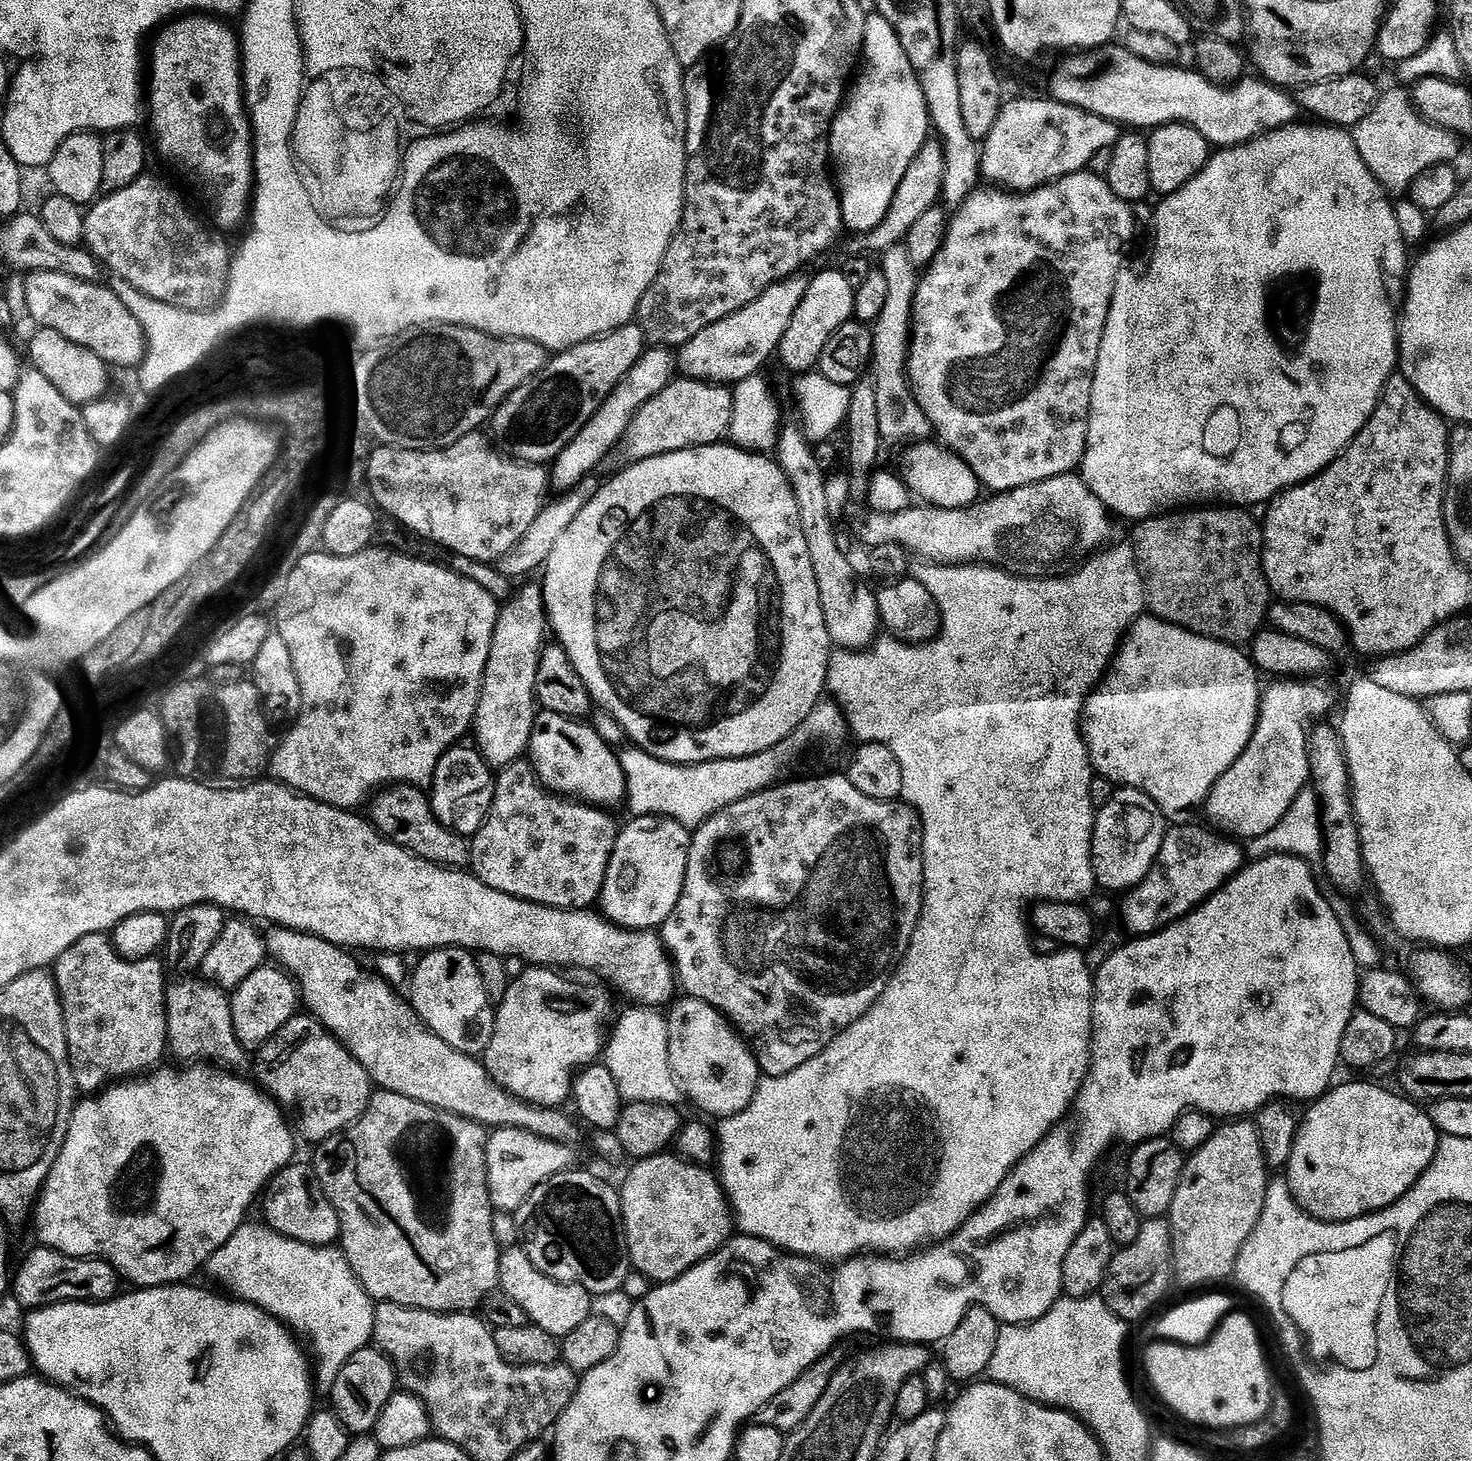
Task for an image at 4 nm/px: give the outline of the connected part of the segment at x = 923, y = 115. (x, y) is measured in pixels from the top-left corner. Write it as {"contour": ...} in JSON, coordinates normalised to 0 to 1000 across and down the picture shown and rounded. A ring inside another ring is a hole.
{"contour":[[[597,10],[590,10],[586,46],[565,83],[563,94],[571,143],[577,159],[591,159],[598,154],[599,149],[602,149],[602,144],[605,144],[605,138],[615,116],[618,116],[624,103],[626,103],[631,94],[630,70],[622,48],[613,33],[607,18]]]}

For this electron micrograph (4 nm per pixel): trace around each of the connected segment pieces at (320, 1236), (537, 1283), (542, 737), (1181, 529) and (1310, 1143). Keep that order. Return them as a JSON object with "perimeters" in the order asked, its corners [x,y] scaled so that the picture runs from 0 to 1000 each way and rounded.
{"perimeters":[[[[199,795],[183,807],[177,824],[179,830],[179,836],[181,840],[198,849],[213,854],[225,854],[231,847],[229,830],[217,812],[214,802],[207,797]]],[[[343,854],[340,858],[340,877],[339,884],[343,884],[362,907],[368,908],[372,914],[382,916],[387,913],[387,910],[395,908],[398,902],[402,900],[403,886],[397,882],[391,879],[380,879],[368,872],[360,864],[355,854]]],[[[368,487],[363,494],[359,515],[365,535],[376,543],[393,546],[403,552],[416,552],[413,550],[425,547],[427,539],[421,517],[406,504],[401,495]]],[[[815,346],[812,349],[797,349],[787,353],[781,353],[775,356],[768,368],[770,378],[772,379],[772,388],[774,389],[774,394],[777,397],[777,407],[779,416],[787,424],[791,424],[793,427],[800,427],[813,435],[821,435],[823,438],[829,438],[831,441],[845,442],[853,437],[855,433],[859,429],[861,417],[865,413],[865,406],[859,392],[859,362],[855,355],[850,353],[850,350],[842,346]]],[[[909,742],[889,758],[892,758],[887,762],[886,767],[885,764],[874,797],[875,813],[880,823],[889,832],[901,838],[922,835],[923,832],[933,832],[950,823],[971,799],[977,782],[972,763],[965,756],[932,742]]]]}

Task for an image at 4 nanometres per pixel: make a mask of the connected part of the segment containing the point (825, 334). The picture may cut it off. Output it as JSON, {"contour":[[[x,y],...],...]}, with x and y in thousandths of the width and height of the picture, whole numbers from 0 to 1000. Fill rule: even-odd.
{"contour":[[[570,185],[557,186],[549,192],[549,198],[539,212],[539,218],[537,218],[537,223],[534,223],[534,229],[530,235],[529,246],[531,246],[540,256],[549,256],[557,248],[558,240],[561,240],[561,234],[571,225],[579,218],[580,204],[582,198],[575,193]]]}

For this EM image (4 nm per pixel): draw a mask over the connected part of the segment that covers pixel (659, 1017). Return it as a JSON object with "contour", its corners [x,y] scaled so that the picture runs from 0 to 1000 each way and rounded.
{"contour":[[[438,688],[427,690],[412,710],[409,727],[414,732],[425,755],[449,755],[452,752],[452,742],[455,739],[452,697],[449,692]]]}

